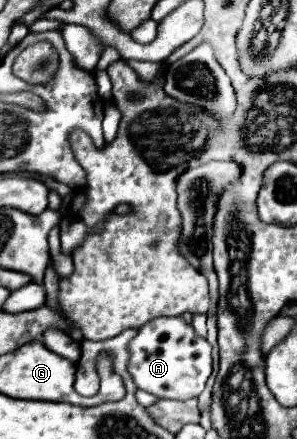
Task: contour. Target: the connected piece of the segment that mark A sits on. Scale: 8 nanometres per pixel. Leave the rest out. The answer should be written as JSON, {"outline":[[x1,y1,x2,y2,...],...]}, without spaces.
{"outline":[[182,317,152,319,138,329,138,335,130,341,130,375,138,389,144,389,160,399,186,401,198,397,204,391,204,385,212,373,210,343,198,339,192,325]]}

